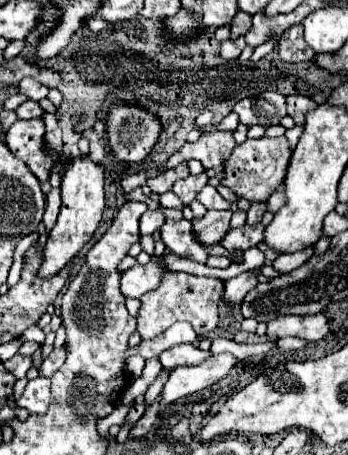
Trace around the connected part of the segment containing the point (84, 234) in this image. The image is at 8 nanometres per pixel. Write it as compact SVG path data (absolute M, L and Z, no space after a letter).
M73 158L69 166L63 172L61 180L61 212L57 218L57 224L49 232L47 244L43 248L43 262L39 268L41 278L49 278L59 274L71 258L91 240L93 232L97 230L101 222L105 206L105 196L103 196L103 168L93 164L91 158Z

